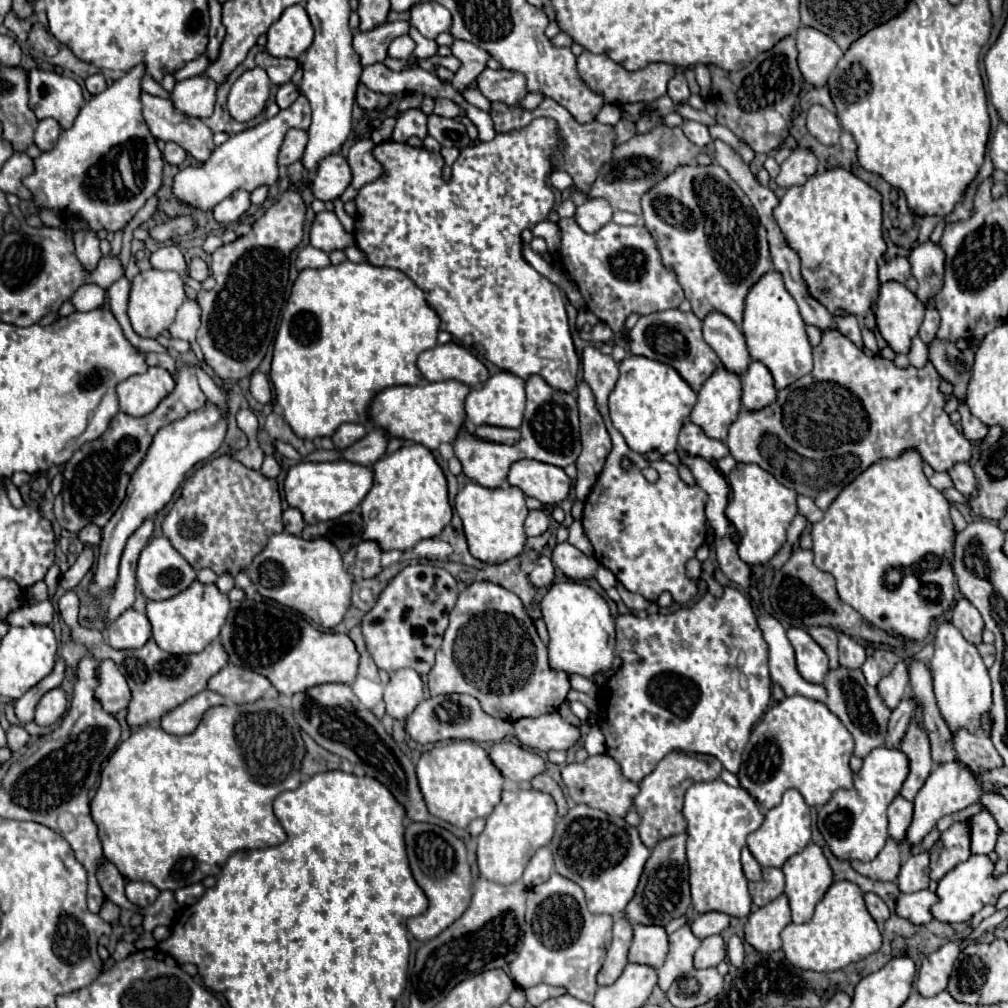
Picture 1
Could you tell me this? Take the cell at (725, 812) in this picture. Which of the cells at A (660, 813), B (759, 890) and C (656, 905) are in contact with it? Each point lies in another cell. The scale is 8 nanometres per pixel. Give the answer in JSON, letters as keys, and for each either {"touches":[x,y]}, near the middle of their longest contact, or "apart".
{"A":{"touches":[684,798]},"B":{"touches":[750,895]},"C":{"touches":[688,869]}}

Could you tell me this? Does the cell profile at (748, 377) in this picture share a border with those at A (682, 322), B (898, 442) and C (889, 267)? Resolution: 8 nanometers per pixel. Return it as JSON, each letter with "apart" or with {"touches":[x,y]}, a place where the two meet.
{"A":"apart","B":{"touches":[757,409]},"C":"apart"}

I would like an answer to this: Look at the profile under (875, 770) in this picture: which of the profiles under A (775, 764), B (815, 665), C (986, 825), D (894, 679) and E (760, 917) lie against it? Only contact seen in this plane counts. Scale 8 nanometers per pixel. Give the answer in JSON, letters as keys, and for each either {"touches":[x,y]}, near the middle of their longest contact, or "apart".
{"A":{"touches":[837,790]},"B":"apart","C":"apart","D":"apart","E":"apart"}

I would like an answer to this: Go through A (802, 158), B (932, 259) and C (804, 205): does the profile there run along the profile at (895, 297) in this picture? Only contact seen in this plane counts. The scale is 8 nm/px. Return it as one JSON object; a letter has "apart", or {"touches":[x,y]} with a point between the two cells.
{"A":"apart","B":{"touches":[919,299]},"C":{"touches":[876,297]}}

